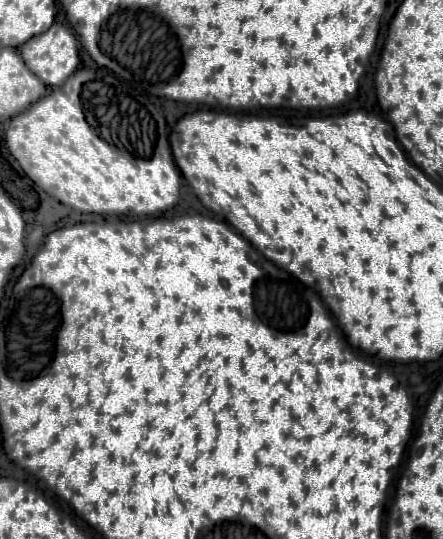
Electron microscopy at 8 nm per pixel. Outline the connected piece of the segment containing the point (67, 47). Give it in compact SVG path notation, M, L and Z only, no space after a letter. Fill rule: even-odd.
M54 23L48 31L28 39L20 47L26 67L48 87L58 87L78 67L78 47L72 31Z

